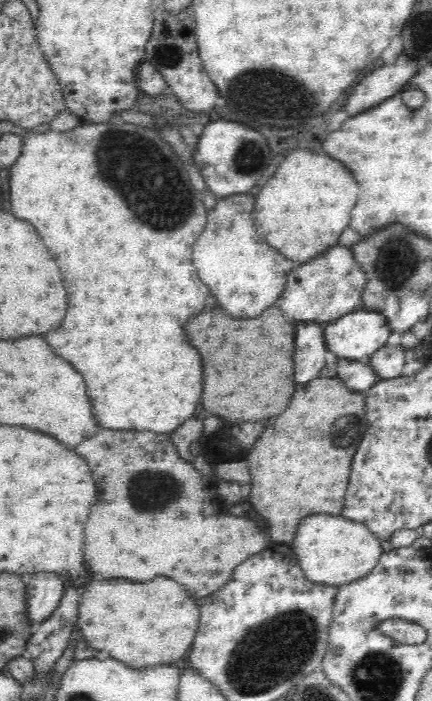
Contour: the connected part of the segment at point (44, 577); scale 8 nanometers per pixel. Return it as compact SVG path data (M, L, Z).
M35 571L25 579L29 613L37 627L58 608L64 595L65 579L54 571Z

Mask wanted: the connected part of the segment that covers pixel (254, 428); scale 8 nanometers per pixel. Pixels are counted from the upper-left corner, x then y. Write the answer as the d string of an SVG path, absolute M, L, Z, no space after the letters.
M224 420L220 430L200 439L202 452L208 463L242 462L250 450L264 436L266 422L232 422Z

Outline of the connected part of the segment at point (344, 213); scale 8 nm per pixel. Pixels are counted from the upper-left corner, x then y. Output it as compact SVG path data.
M298 150L298 152L290 154L277 170L278 172L275 172L259 190L255 198L253 214L258 229L270 248L274 248L274 251L278 250L282 256L286 256L288 260L298 265L306 264L328 252L330 248L338 246L342 232L348 228L352 208L358 200L358 186L356 186L354 178L350 176L350 172L340 162L334 162L328 156L312 154L306 150Z

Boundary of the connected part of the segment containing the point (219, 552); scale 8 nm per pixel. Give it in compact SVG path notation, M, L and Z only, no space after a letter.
M98 429L86 438L86 440L77 444L74 450L76 450L76 454L79 454L86 461L97 493L94 504L90 506L88 518L84 522L84 560L86 560L86 564L88 564L88 568L92 570L92 573L102 574L106 578L130 578L130 580L138 580L138 582L148 582L148 580L159 575L166 576L173 578L175 582L178 582L183 587L190 597L197 600L223 588L236 566L242 564L250 556L258 554L258 552L264 550L270 544L266 535L259 531L255 523L247 520L244 516L220 515L220 512L212 510L212 504L216 504L214 498L217 497L214 483L210 478L202 476L195 469L192 462L186 462L178 455L178 451L168 434L138 432L129 435L120 431Z

